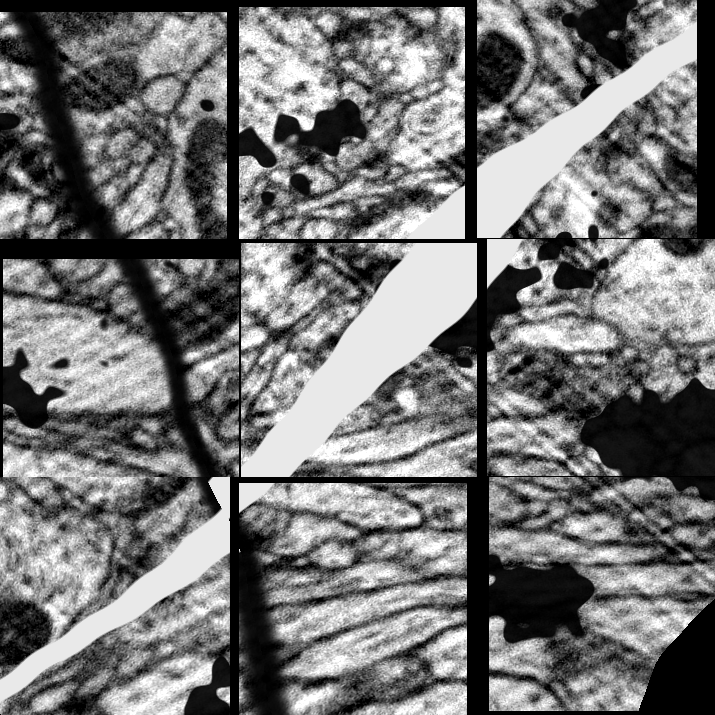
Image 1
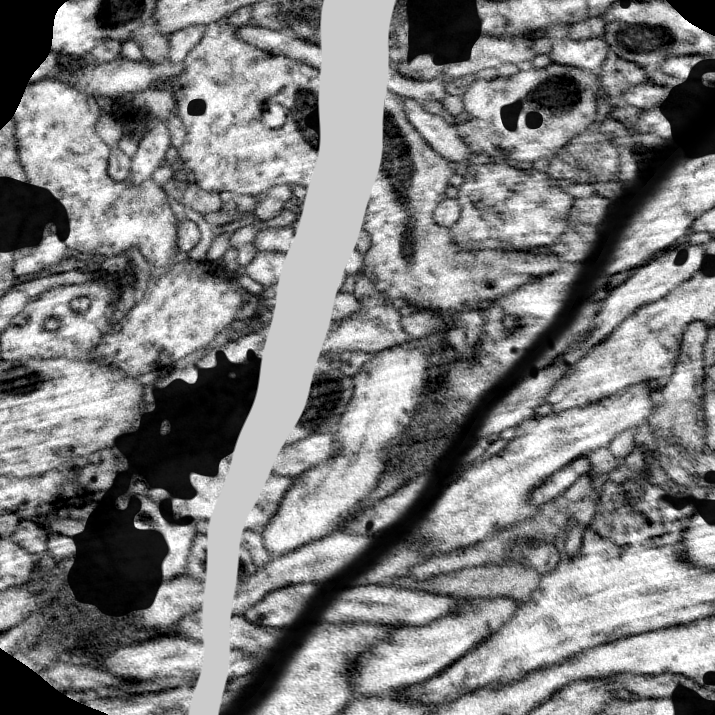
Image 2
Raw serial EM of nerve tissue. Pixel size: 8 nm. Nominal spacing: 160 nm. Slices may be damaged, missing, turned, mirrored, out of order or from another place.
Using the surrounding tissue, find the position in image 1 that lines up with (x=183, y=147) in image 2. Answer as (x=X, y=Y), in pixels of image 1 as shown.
(x=357, y=96)

